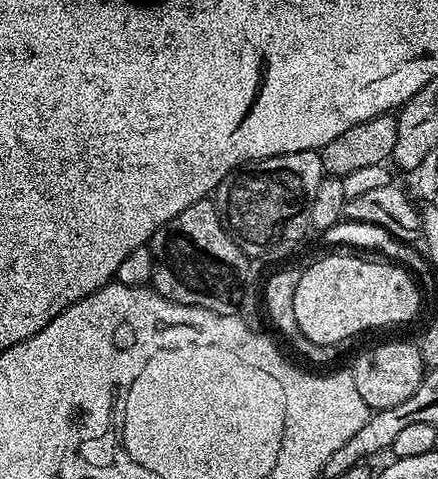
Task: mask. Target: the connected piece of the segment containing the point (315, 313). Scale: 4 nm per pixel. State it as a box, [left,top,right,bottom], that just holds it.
[295,252,421,346]

